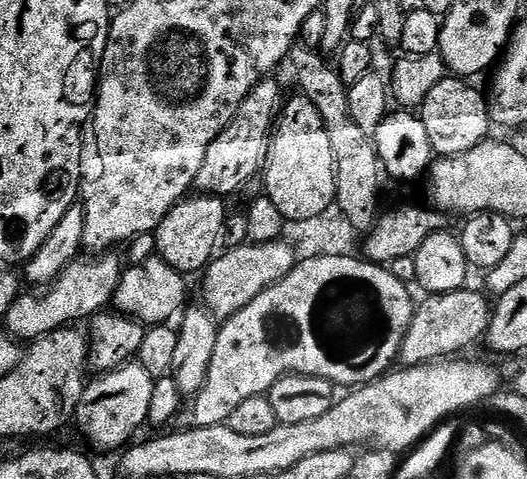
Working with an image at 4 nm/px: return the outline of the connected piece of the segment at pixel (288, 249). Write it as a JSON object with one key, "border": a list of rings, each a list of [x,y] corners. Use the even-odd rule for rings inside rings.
{"border":[[[282,238],[267,244],[245,242],[238,248],[223,251],[215,255],[201,277],[205,307],[209,308],[219,321],[225,322],[240,310],[244,310],[244,306],[248,306],[248,302],[252,302],[252,298],[256,298],[264,289],[270,288],[277,280],[283,280],[294,269],[295,263],[292,246],[286,244]]]}

